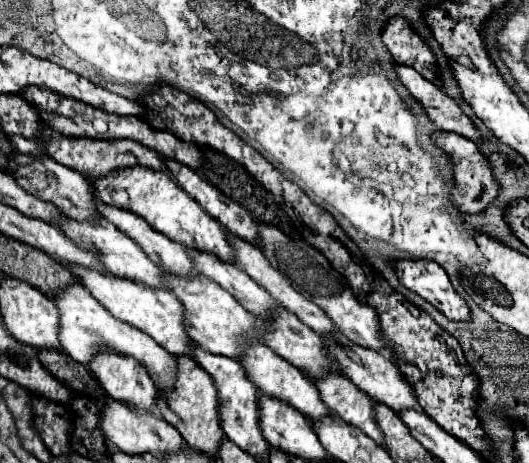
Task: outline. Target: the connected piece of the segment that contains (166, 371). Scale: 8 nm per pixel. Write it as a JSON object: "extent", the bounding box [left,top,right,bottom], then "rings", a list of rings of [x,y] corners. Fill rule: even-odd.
{"extent":[52,284,176,388],"rings":[[[70,284],[66,286],[62,292],[52,294],[54,306],[60,312],[60,330],[58,330],[58,340],[62,344],[62,348],[80,364],[88,364],[90,358],[94,356],[94,350],[100,344],[106,344],[108,348],[132,356],[136,360],[140,360],[140,364],[144,364],[144,368],[148,368],[152,380],[160,386],[160,388],[172,388],[172,380],[176,378],[176,360],[170,352],[166,352],[162,346],[158,346],[150,336],[146,336],[144,332],[140,332],[138,328],[120,322],[118,318],[114,318],[104,306],[100,306],[86,288],[82,288],[80,284]]]}

